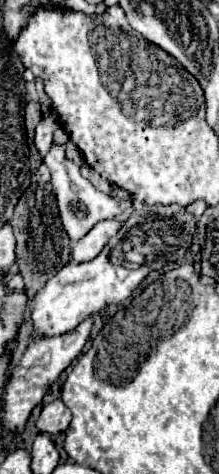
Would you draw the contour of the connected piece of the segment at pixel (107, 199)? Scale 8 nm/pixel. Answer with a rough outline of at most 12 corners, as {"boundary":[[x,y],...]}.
{"boundary":[[52,144],[52,172],[60,218],[72,242],[120,206],[96,190],[80,168]]}

